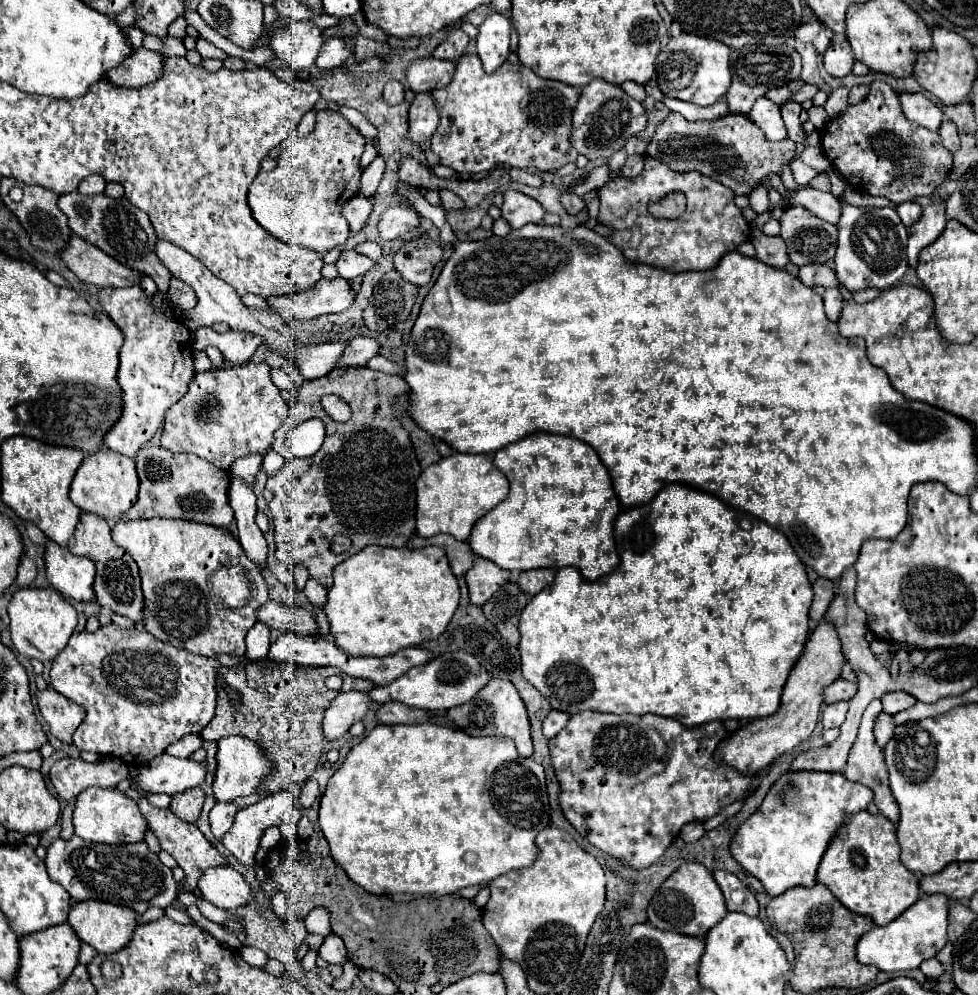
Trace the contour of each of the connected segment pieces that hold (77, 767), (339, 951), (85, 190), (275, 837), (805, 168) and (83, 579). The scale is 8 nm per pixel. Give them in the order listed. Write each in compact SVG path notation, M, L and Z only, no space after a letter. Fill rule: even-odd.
M81 757L59 759L51 771L49 779L59 793L59 797L71 801L87 787L115 787L119 781L129 777L129 765L115 757L105 757L97 763L87 763Z
M333 933L323 939L323 945L319 947L319 955L329 963L337 963L337 965L345 965L347 963L343 941Z
M89 175L87 179L83 179L79 183L79 193L83 195L97 195L97 193L103 193L105 191L105 179L101 175Z
M269 827L269 829L263 833L263 839L261 839L261 843L259 843L259 849L271 849L271 847L275 847L275 845L279 843L279 839L281 839L279 827Z
M797 157L789 163L789 167L791 167L793 177L795 177L795 181L797 181L799 185L807 185L807 183L817 175L815 169L811 169L809 165L805 165L805 163L803 163L801 159L797 159Z
M47 541L45 551L47 579L55 591L67 599L75 601L93 601L93 581L95 565L87 557L75 557L67 547L59 547L53 541Z

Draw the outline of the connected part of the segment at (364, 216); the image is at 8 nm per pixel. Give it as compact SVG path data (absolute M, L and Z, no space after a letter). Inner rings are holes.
M353 197L347 203L343 203L343 215L349 221L351 233L359 233L363 229L363 225L369 219L371 209L373 209L371 197Z

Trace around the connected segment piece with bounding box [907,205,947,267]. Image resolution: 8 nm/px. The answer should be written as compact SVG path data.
M931 205L923 209L923 217L913 223L909 231L909 245L907 245L907 255L909 255L909 265L917 267L917 257L919 251L927 245L931 245L941 231L945 229L945 205Z

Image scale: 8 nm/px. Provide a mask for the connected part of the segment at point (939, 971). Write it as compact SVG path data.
M927 959L925 963L921 963L921 967L919 967L921 971L923 971L923 975L927 977L927 979L937 979L939 975L943 975L943 965L937 961L937 959Z

